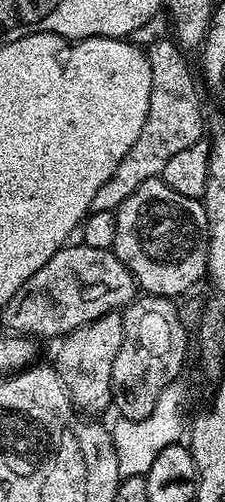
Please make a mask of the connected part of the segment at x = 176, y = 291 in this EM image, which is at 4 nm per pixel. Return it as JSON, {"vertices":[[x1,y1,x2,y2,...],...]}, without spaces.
{"vertices":[[161,178,148,179,143,181,143,185,139,185,139,189,135,189,135,193,131,193,131,197,127,197,121,202,116,212,117,224,115,225,115,241,112,245,113,254,119,257,119,261,127,270,133,274,133,280,136,281,138,288,142,292,148,293,150,296,168,296,178,297,177,295,185,295,197,282,206,278,205,266,207,265,207,253,209,252,209,230,207,229,207,213,200,199,188,199,179,193,175,193,175,189,171,189]]}

